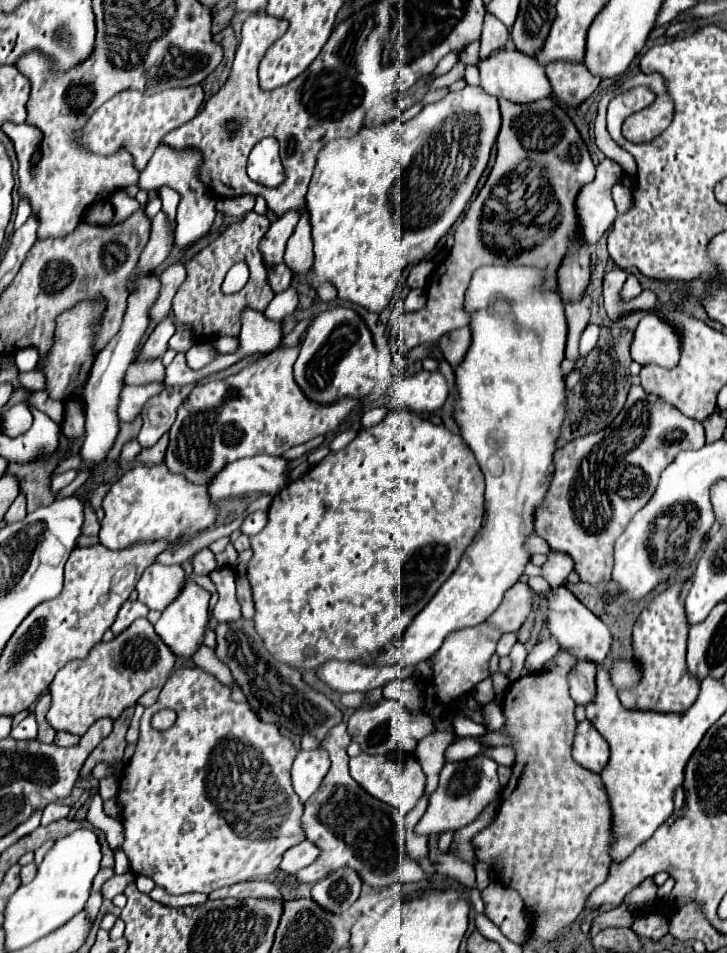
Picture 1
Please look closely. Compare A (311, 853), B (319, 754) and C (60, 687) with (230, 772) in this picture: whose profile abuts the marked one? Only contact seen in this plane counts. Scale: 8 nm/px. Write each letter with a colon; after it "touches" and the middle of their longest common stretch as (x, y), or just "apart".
A: touches (288, 849)
B: touches (291, 780)
C: touches (167, 679)

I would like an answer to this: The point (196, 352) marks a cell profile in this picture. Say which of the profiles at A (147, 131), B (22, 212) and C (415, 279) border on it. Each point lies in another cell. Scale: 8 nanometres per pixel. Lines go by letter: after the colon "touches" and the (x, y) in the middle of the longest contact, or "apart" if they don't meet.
A: apart
B: apart
C: apart

